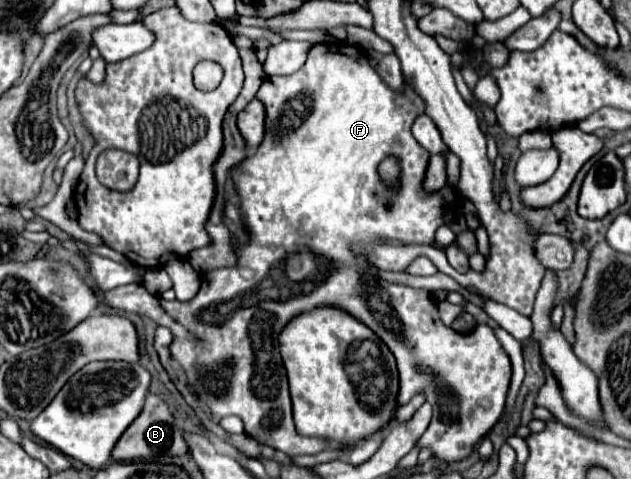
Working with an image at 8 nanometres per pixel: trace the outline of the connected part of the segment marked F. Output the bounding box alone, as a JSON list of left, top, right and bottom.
[106,43,512,463]

